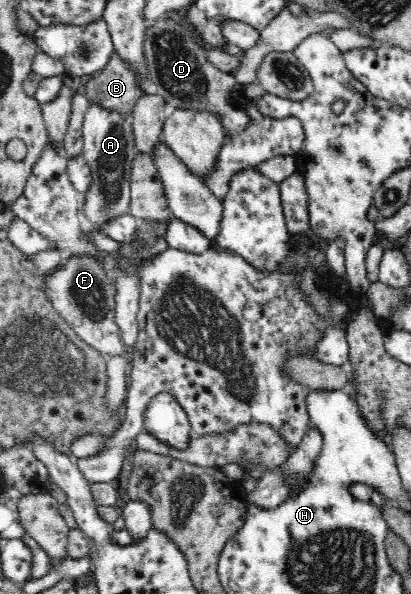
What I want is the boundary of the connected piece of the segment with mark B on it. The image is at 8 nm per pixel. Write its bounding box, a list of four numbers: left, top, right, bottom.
[84,53,143,118]

